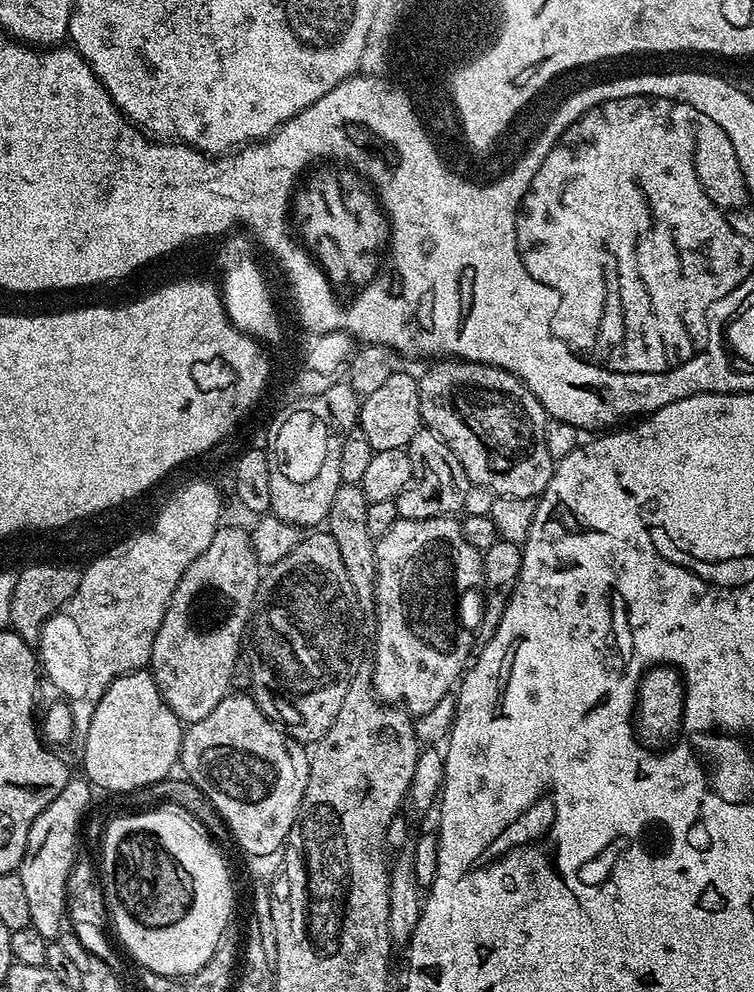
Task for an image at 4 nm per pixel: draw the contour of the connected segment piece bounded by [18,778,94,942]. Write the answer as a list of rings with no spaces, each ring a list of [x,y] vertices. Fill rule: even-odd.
[[[69,779],[66,786],[58,793],[58,798],[34,818],[28,835],[28,845],[20,863],[18,874],[30,905],[30,926],[50,942],[55,941],[65,931],[68,914],[68,879],[76,852],[76,835],[80,832],[80,819],[92,800],[94,788],[87,779]]]

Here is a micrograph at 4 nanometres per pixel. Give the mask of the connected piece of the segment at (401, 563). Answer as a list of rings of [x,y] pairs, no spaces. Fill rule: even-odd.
[[[455,515],[425,520],[401,520],[376,541],[376,649],[372,652],[372,686],[385,704],[399,706],[413,717],[426,714],[459,685],[474,652],[474,636],[460,625],[456,603],[467,588],[481,583],[484,561],[481,552],[462,534]]]

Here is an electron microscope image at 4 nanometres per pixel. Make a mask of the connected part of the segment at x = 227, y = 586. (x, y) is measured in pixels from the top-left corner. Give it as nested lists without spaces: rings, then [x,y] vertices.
[[[235,531],[214,534],[210,546],[206,546],[206,550],[202,550],[202,554],[190,562],[186,574],[182,574],[166,606],[162,626],[158,626],[158,634],[154,638],[150,671],[166,706],[170,706],[170,710],[174,710],[176,717],[185,725],[206,718],[206,714],[210,714],[210,710],[214,710],[214,706],[229,695],[234,662],[242,655],[240,643],[243,640],[245,643],[250,628],[261,579],[262,565],[254,554],[252,537]]]

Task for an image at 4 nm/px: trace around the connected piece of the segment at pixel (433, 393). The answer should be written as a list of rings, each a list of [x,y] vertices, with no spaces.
[[[444,358],[439,362],[429,364],[432,365],[424,373],[419,373],[418,376],[420,382],[420,418],[423,427],[430,429],[434,434],[438,434],[442,438],[442,442],[446,442],[446,446],[450,446],[450,450],[454,450],[458,462],[462,462],[462,466],[466,470],[469,485],[489,488],[496,496],[509,496],[510,498],[518,499],[539,498],[550,482],[554,462],[550,458],[549,448],[546,447],[546,426],[550,417],[545,412],[538,397],[517,376],[502,370],[498,366],[475,364],[472,360],[458,360],[455,358]]]

